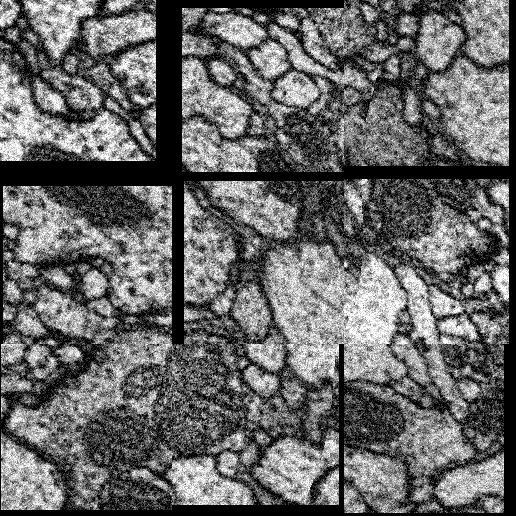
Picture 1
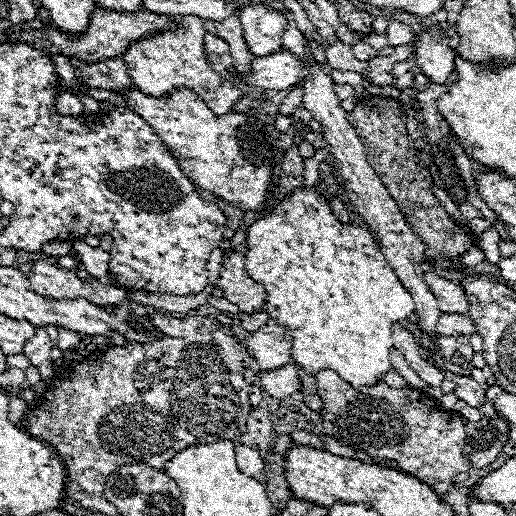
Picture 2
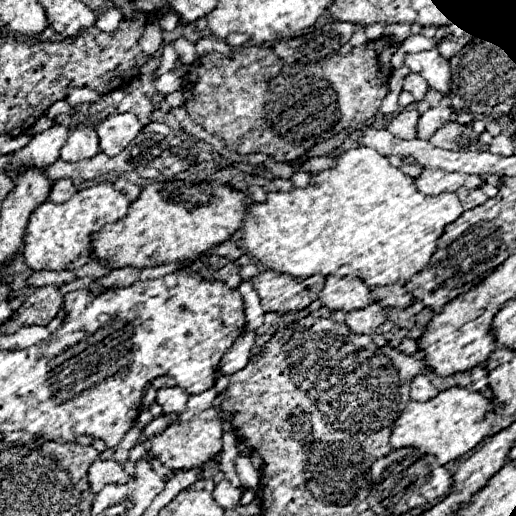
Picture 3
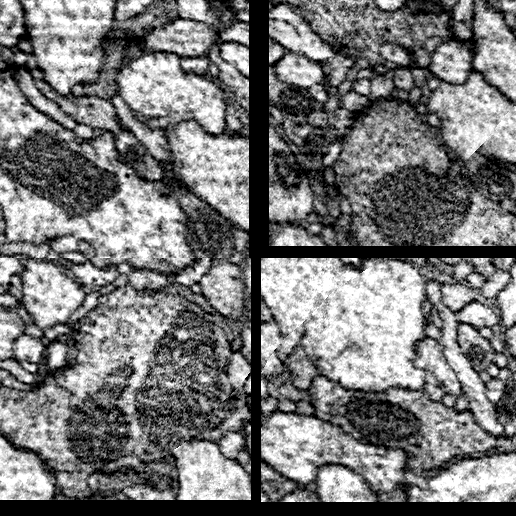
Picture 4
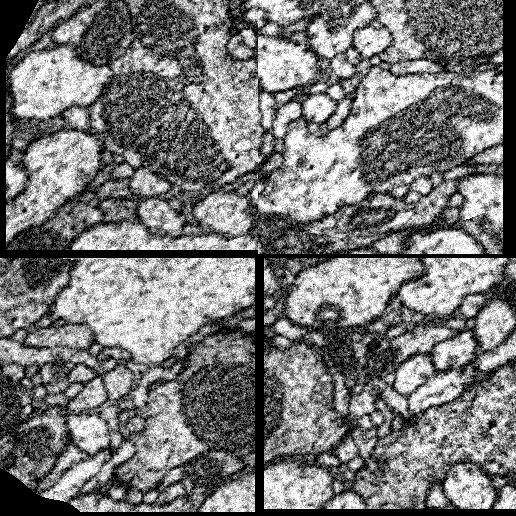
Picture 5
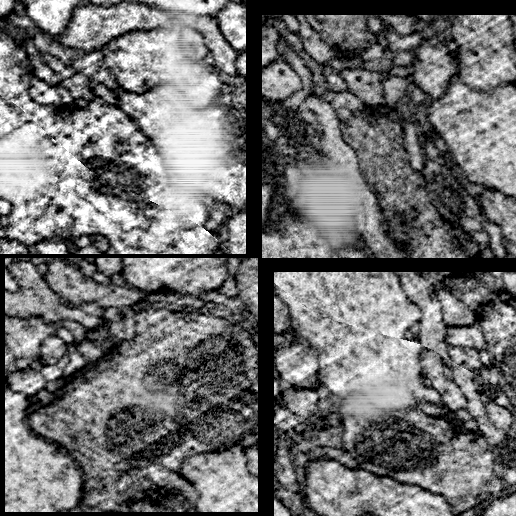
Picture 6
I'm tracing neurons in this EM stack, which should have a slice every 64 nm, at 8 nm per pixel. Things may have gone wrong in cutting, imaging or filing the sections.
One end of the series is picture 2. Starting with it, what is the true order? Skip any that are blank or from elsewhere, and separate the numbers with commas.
2, 6, 1, 3, 4, 5

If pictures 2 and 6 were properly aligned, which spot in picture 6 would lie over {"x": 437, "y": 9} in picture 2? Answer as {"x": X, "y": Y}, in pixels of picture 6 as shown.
{"x": 431, "y": 19}

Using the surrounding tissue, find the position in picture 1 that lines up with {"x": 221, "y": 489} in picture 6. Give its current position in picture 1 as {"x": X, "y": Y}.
{"x": 199, "y": 488}

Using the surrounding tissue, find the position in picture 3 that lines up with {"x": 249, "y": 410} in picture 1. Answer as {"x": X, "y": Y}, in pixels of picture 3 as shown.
{"x": 388, "y": 339}

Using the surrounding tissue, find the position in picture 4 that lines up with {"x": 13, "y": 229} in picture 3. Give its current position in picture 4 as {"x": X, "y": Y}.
{"x": 137, "y": 42}

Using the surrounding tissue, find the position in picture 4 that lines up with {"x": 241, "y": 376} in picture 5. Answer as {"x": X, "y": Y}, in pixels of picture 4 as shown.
{"x": 382, "y": 215}

